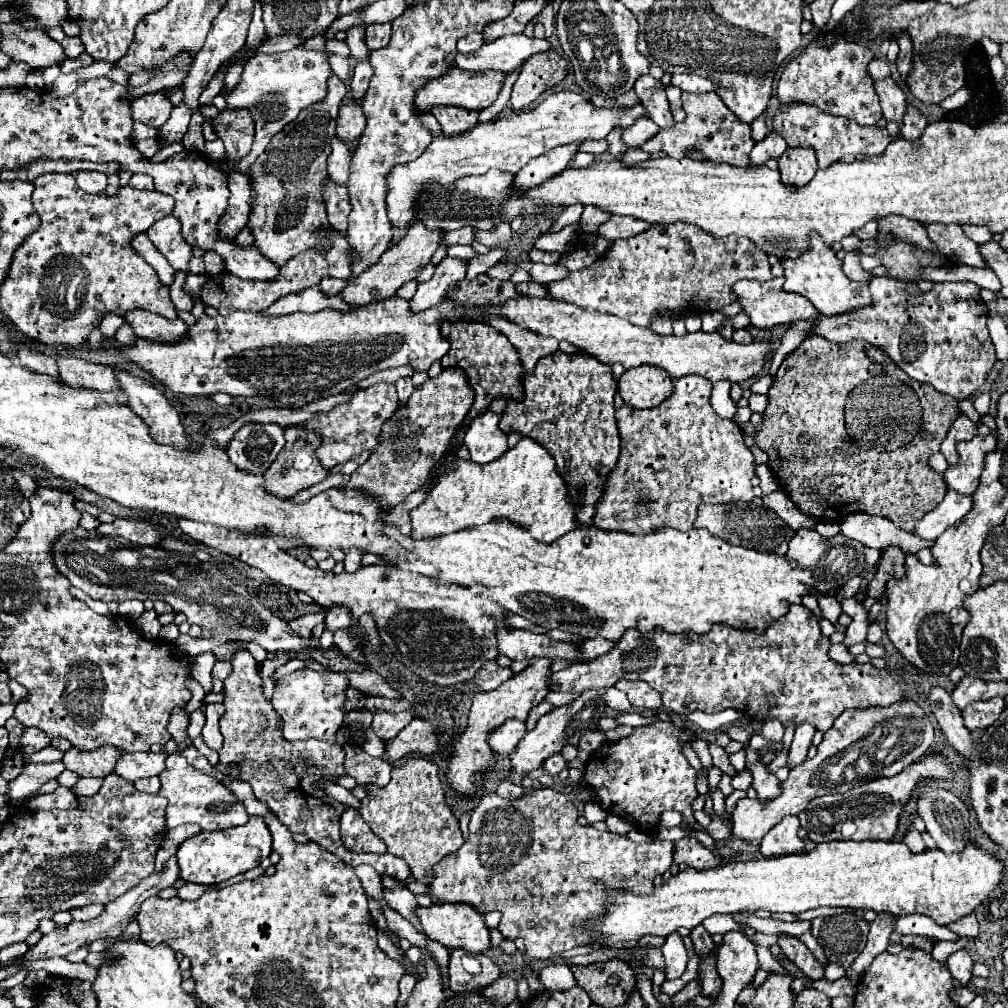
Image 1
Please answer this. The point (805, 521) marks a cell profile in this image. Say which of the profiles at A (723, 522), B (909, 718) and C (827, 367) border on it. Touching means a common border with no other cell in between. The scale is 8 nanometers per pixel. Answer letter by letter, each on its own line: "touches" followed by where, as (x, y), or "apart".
A: touches (779, 517)
B: apart
C: touches (797, 505)

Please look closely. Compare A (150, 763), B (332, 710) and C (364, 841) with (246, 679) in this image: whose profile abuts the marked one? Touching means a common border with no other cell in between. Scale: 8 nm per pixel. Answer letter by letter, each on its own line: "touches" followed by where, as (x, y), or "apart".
A: apart
B: touches (299, 739)
C: touches (339, 829)

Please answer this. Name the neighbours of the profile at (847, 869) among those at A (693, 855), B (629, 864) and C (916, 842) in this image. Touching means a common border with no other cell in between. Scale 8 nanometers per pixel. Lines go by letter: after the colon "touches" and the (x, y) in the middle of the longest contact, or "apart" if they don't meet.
A: touches (700, 869)
B: touches (615, 900)
C: touches (911, 848)

